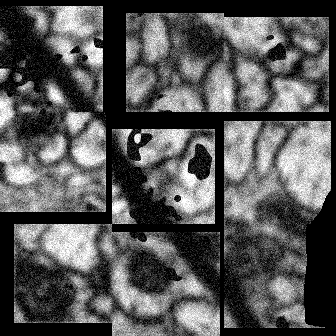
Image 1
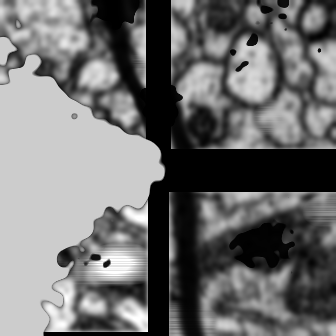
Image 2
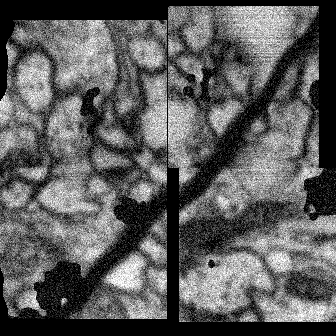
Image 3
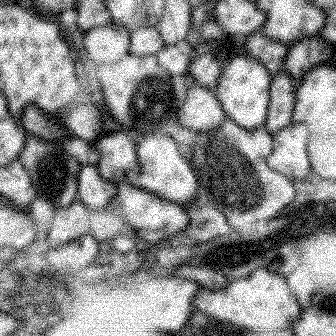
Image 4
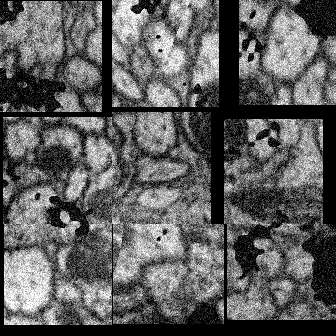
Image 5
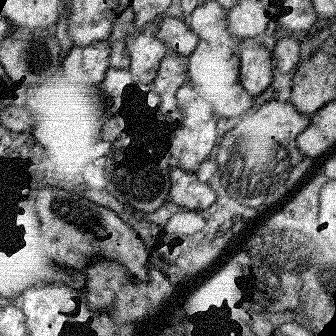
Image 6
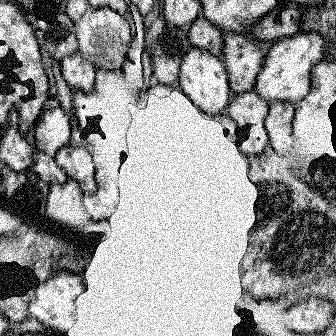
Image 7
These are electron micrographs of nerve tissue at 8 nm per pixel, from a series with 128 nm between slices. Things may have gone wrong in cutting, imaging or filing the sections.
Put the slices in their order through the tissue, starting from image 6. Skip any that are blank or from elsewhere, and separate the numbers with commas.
6, 5, 2, 1, 7, 3, 4

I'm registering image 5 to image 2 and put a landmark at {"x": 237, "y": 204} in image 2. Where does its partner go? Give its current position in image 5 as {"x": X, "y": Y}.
{"x": 249, "y": 167}

